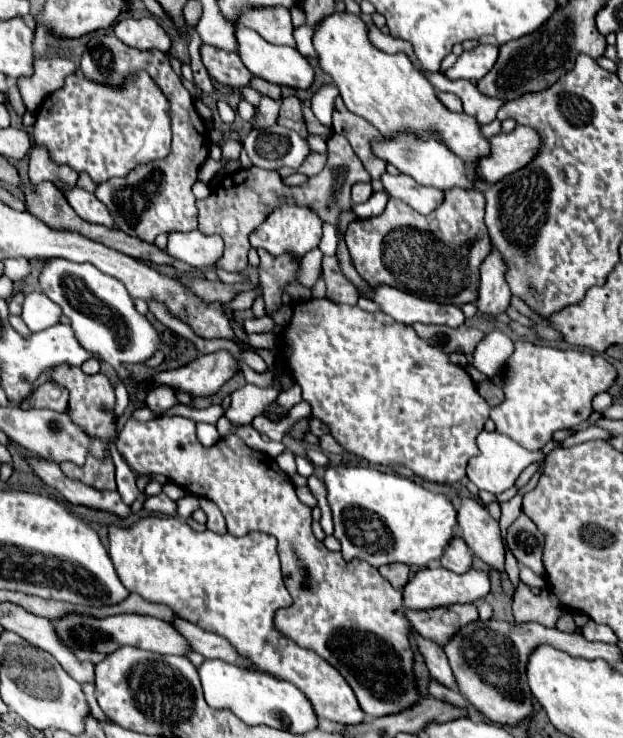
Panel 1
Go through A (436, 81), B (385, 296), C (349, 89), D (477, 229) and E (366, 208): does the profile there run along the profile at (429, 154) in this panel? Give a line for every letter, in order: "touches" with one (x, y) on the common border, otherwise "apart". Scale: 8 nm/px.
A: apart
B: apart
C: touches (427, 138)
D: touches (461, 188)
E: apart

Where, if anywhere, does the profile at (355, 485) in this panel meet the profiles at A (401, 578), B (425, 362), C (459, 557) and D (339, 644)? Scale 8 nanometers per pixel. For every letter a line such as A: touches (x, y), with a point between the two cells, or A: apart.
A: touches (395, 563)
B: touches (378, 467)
C: touches (446, 546)
D: touches (357, 558)

